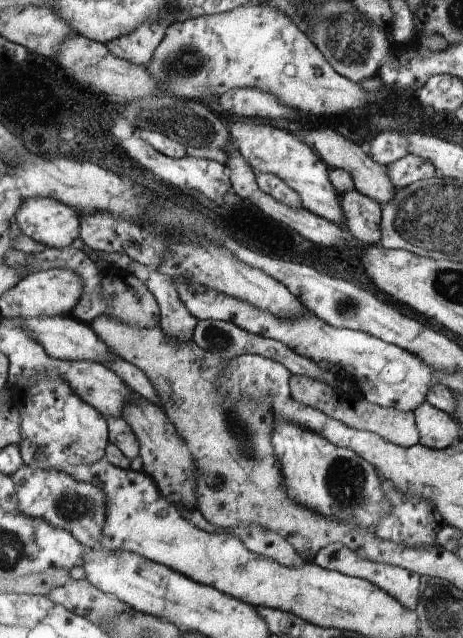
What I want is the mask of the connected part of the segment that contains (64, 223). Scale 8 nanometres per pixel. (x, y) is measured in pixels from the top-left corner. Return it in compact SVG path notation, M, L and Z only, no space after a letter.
M27 198L16 216L22 233L48 249L67 249L81 236L77 210L51 198Z

